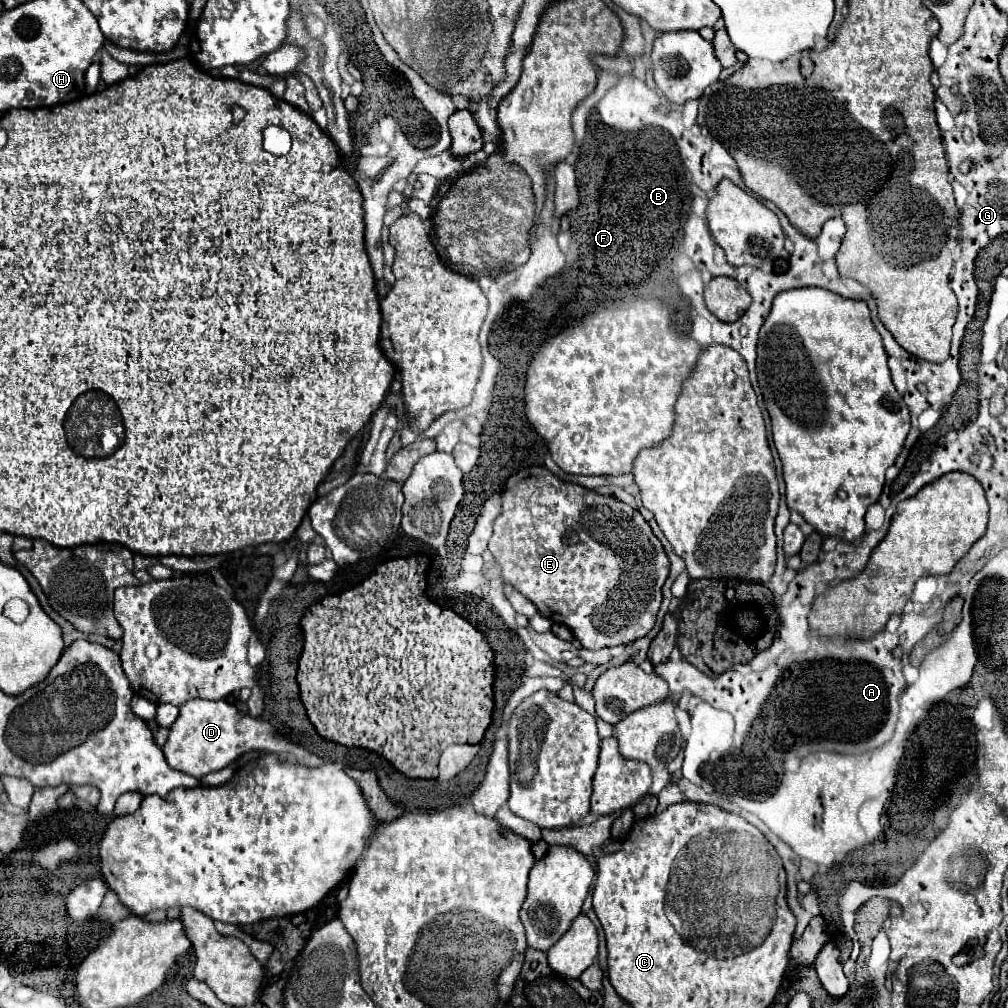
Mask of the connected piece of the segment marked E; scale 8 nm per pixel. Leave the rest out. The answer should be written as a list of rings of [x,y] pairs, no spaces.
[[[531,467],[531,469],[519,471],[515,475],[511,475],[503,487],[503,513],[493,523],[493,535],[489,539],[489,551],[493,553],[497,563],[501,565],[503,581],[511,583],[519,593],[523,593],[529,601],[533,601],[535,607],[539,609],[539,613],[545,615],[549,621],[567,625],[571,629],[571,633],[575,635],[575,639],[579,639],[581,645],[591,649],[591,651],[633,643],[633,641],[645,637],[653,629],[653,623],[655,623],[655,617],[657,617],[657,611],[661,605],[661,587],[669,575],[669,559],[663,551],[661,541],[653,535],[653,531],[651,531],[649,523],[643,519],[643,515],[637,509],[629,507],[627,503],[623,503],[615,497],[605,497],[605,495],[599,495],[591,489],[581,487],[581,485],[561,481],[547,467]]]

